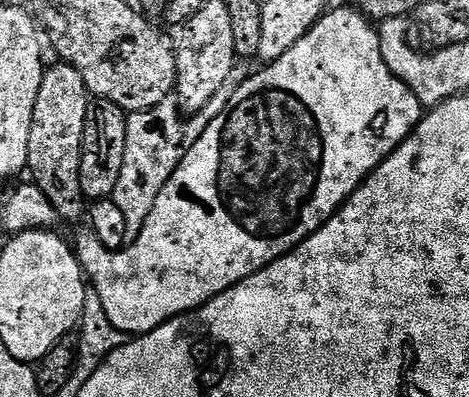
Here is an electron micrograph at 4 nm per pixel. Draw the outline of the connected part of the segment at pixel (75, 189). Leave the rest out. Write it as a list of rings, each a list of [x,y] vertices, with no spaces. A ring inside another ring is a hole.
[[[58,63],[46,70],[44,72],[43,78],[41,79],[41,91],[37,91],[37,107],[33,111],[33,127],[29,131],[29,159],[27,160],[27,169],[30,172],[35,172],[35,177],[33,177],[34,184],[38,185],[39,189],[43,194],[46,195],[48,203],[54,207],[56,214],[60,218],[63,217],[67,221],[79,221],[84,220],[85,209],[83,213],[83,204],[85,204],[85,198],[83,196],[83,136],[87,134],[87,115],[91,111],[93,104],[93,98],[87,91],[87,84],[85,79],[81,75],[81,71],[75,69],[75,66],[66,63]]]

